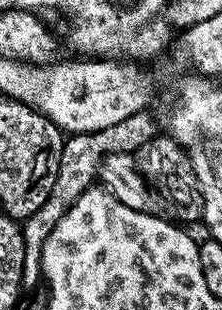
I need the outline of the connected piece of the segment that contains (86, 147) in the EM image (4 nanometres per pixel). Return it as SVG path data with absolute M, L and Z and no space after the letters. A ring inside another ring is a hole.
M133 126L108 127L102 131L69 135L65 139L59 157L59 173L55 177L55 185L51 189L47 201L43 201L43 205L39 205L39 209L35 209L35 213L31 213L31 217L27 217L21 223L23 245L25 246L23 249L22 288L29 289L29 287L35 286L36 283L40 284L42 282L41 254L43 253L43 245L47 241L51 229L55 229L59 217L63 217L63 213L67 213L67 209L71 209L71 205L75 205L75 201L87 188L94 186L101 169L102 159L106 155L114 155L120 151L133 155L141 147L146 147L155 137L155 131L152 131L151 128Z

